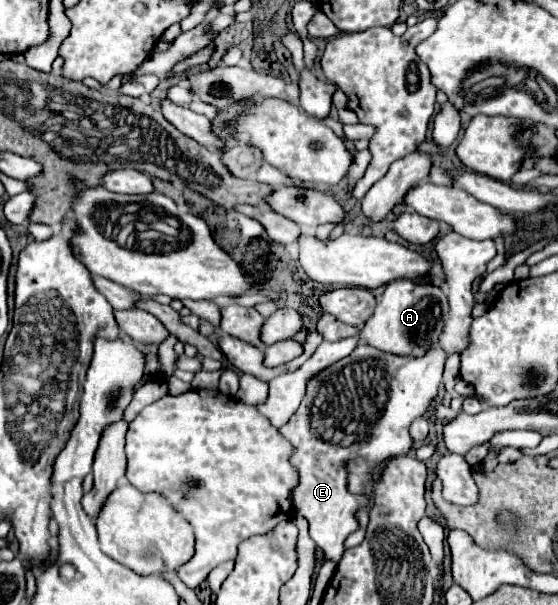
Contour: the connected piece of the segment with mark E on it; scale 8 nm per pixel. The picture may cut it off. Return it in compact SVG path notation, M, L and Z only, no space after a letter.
M359 344L345 360L339 360L337 364L329 366L309 382L307 394L299 410L285 426L279 428L281 436L285 436L293 444L291 464L297 468L299 474L299 484L293 490L295 512L307 518L309 534L317 548L323 552L325 562L333 562L335 566L341 562L341 556L345 554L347 536L359 528L353 514L359 506L369 502L369 498L365 496L355 496L347 492L347 462L355 456L365 456L369 464L375 466L387 458L409 452L413 444L409 436L409 426L429 408L429 402L437 396L445 360L447 356L445 352L441 352L439 344L429 348L427 356L393 356L391 352L369 348L369 344Z

